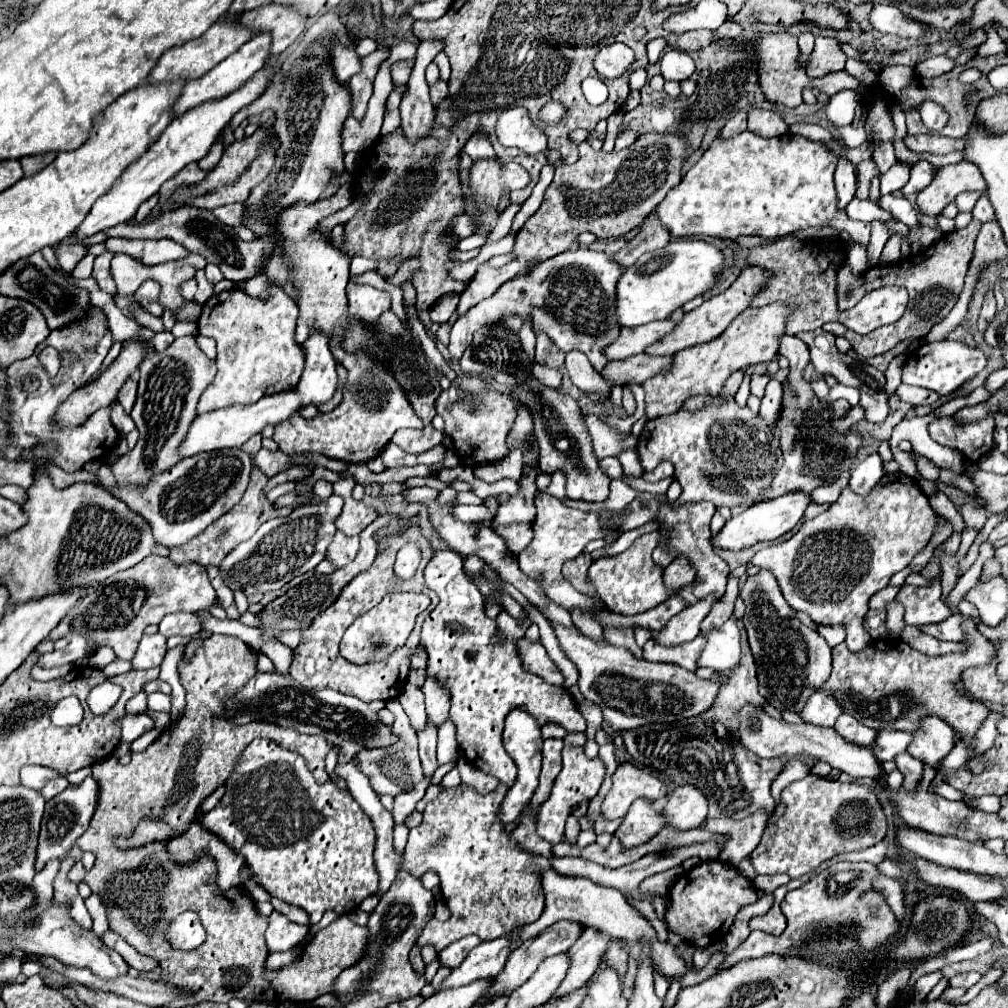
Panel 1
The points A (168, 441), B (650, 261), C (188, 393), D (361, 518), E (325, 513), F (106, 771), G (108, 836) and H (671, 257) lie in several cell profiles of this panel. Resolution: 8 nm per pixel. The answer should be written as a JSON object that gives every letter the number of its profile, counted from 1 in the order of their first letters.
{"A":1,"B":2,"C":1,"D":3,"E":4,"F":5,"G":5,"H":2}

